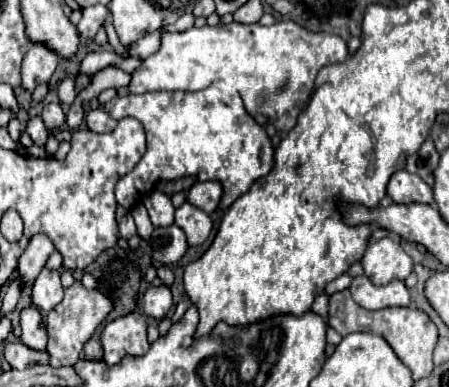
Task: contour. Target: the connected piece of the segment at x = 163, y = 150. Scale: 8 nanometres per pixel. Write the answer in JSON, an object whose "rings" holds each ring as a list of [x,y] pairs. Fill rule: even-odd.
{"rings":[[[221,80],[213,82],[209,88],[199,90],[199,92],[147,92],[147,94],[117,96],[111,102],[107,102],[103,108],[115,120],[125,118],[125,116],[137,118],[143,124],[147,138],[149,138],[145,156],[115,186],[115,198],[127,210],[143,194],[151,192],[159,180],[175,180],[181,176],[201,176],[199,180],[219,180],[225,188],[225,194],[223,194],[219,208],[225,210],[241,194],[245,194],[257,178],[269,174],[273,168],[273,146],[271,146],[271,140],[269,140],[265,128],[259,126],[247,114],[247,110],[243,108],[239,92],[225,86]]]}

